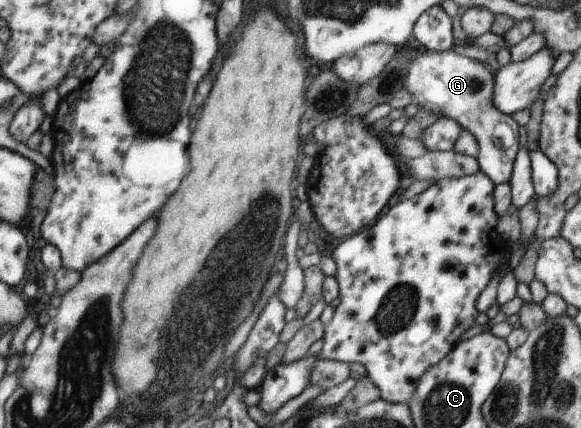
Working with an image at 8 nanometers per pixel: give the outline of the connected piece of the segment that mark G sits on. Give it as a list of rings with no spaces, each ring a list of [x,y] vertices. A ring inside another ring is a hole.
[[[453,49],[447,51],[405,52],[410,60],[408,76],[404,88],[412,94],[413,101],[432,114],[454,118],[479,142],[477,162],[479,171],[488,175],[496,184],[510,182],[514,159],[518,152],[520,136],[519,124],[512,115],[504,114],[496,108],[492,100],[494,74],[482,64],[482,61]]]

